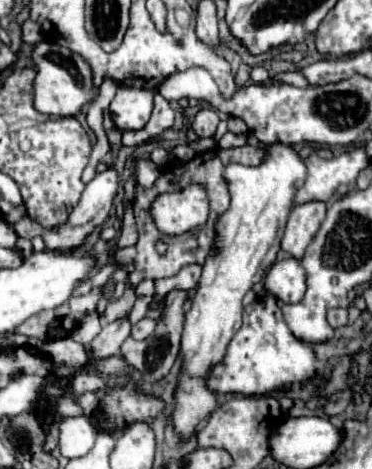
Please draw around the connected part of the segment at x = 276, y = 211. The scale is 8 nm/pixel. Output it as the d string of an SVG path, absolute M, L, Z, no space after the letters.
M272 144L268 146L268 156L260 166L228 166L224 178L228 182L232 204L216 222L218 254L206 258L192 308L184 316L180 344L182 368L170 416L174 434L180 442L190 440L218 406L218 394L208 388L210 370L222 362L230 338L234 338L242 326L244 294L262 280L266 268L276 260L280 238L294 206L294 192L306 180L306 166L290 146Z

